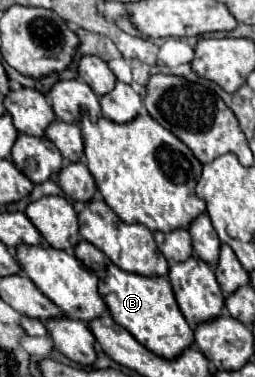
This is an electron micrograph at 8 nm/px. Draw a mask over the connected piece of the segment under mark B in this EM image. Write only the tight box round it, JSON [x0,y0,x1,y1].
[100,264,194,358]

